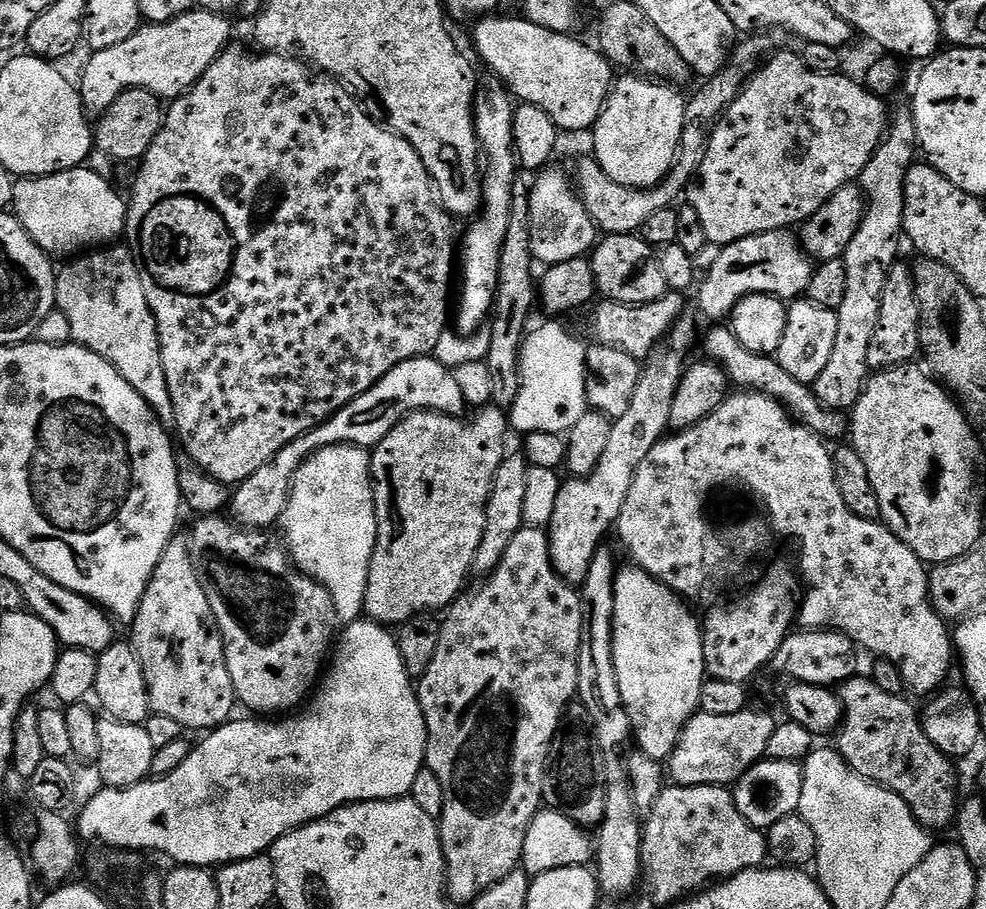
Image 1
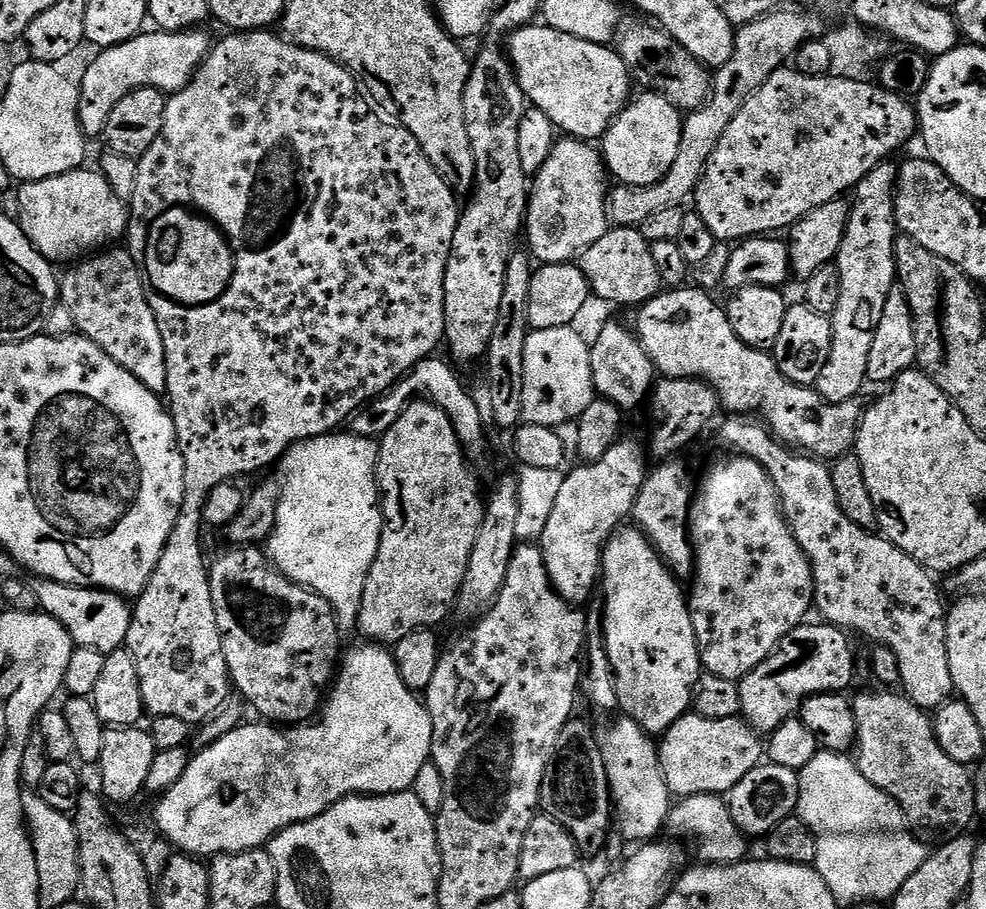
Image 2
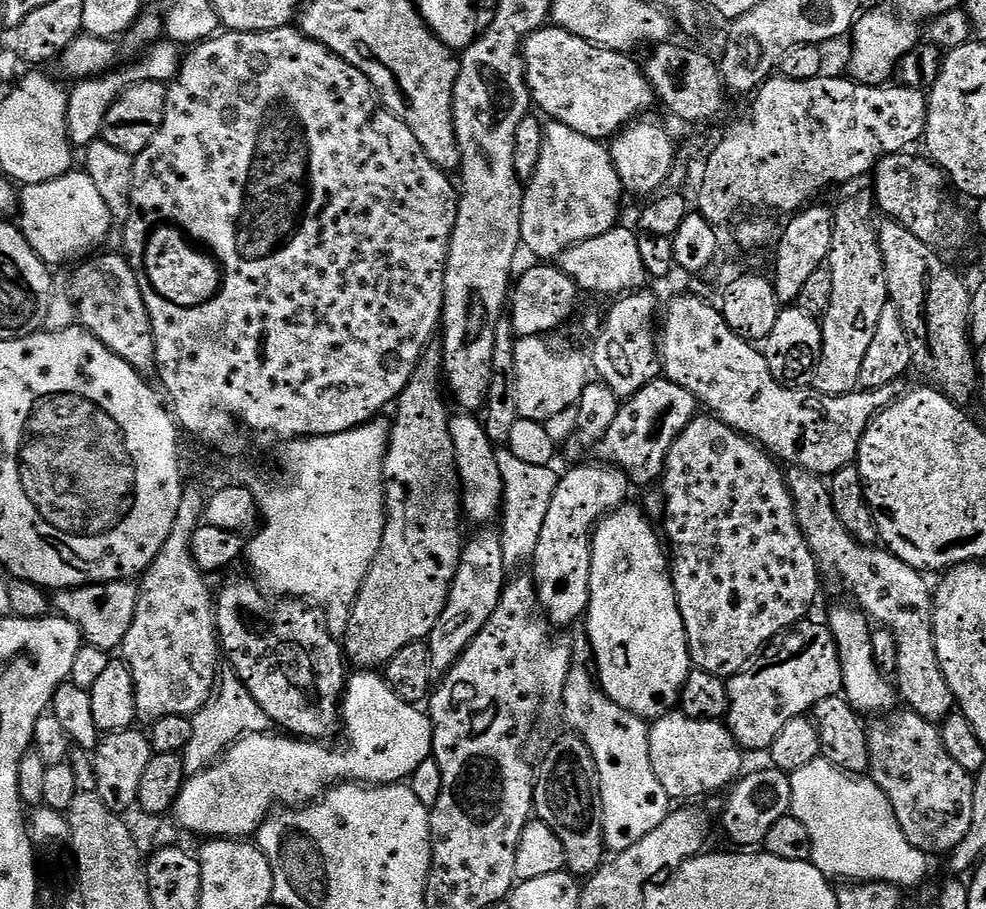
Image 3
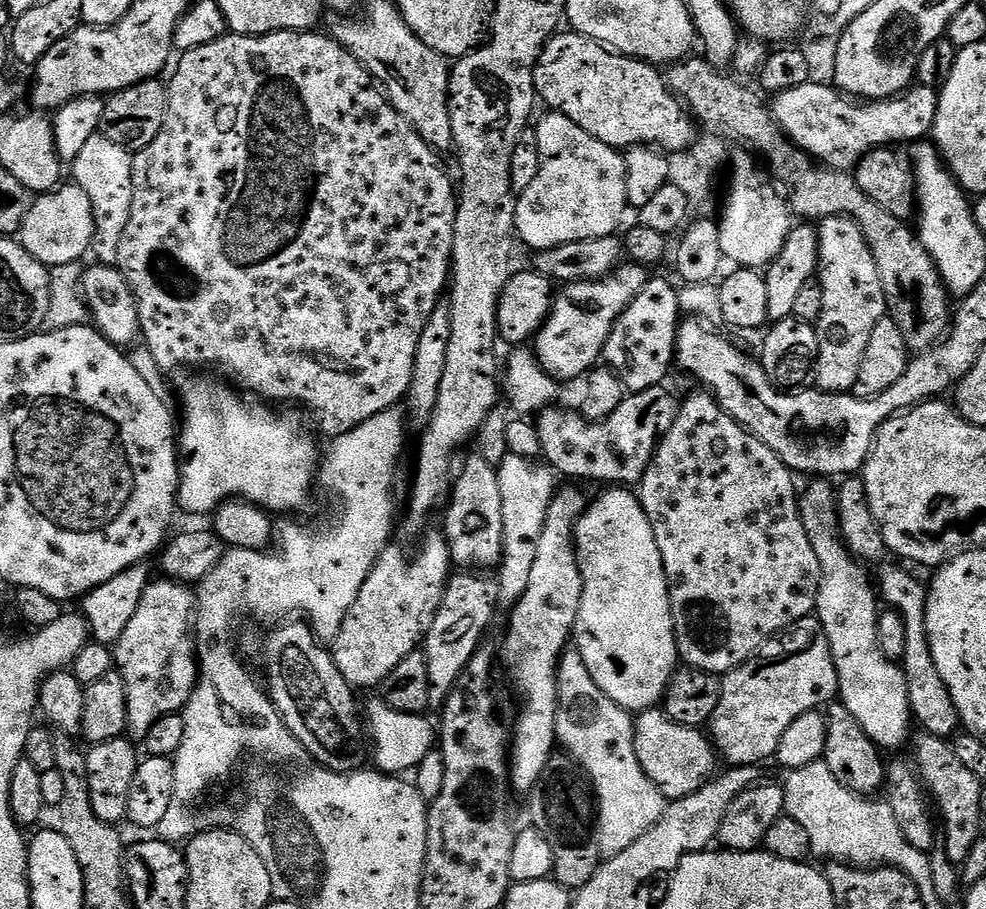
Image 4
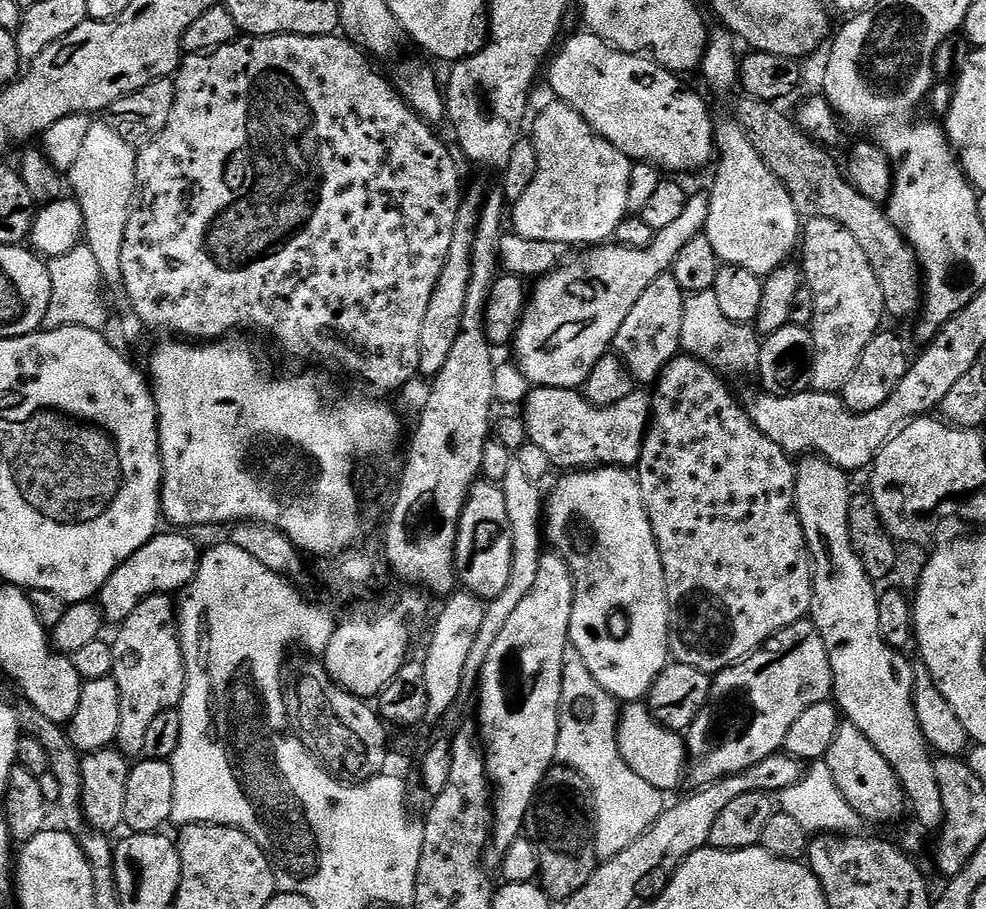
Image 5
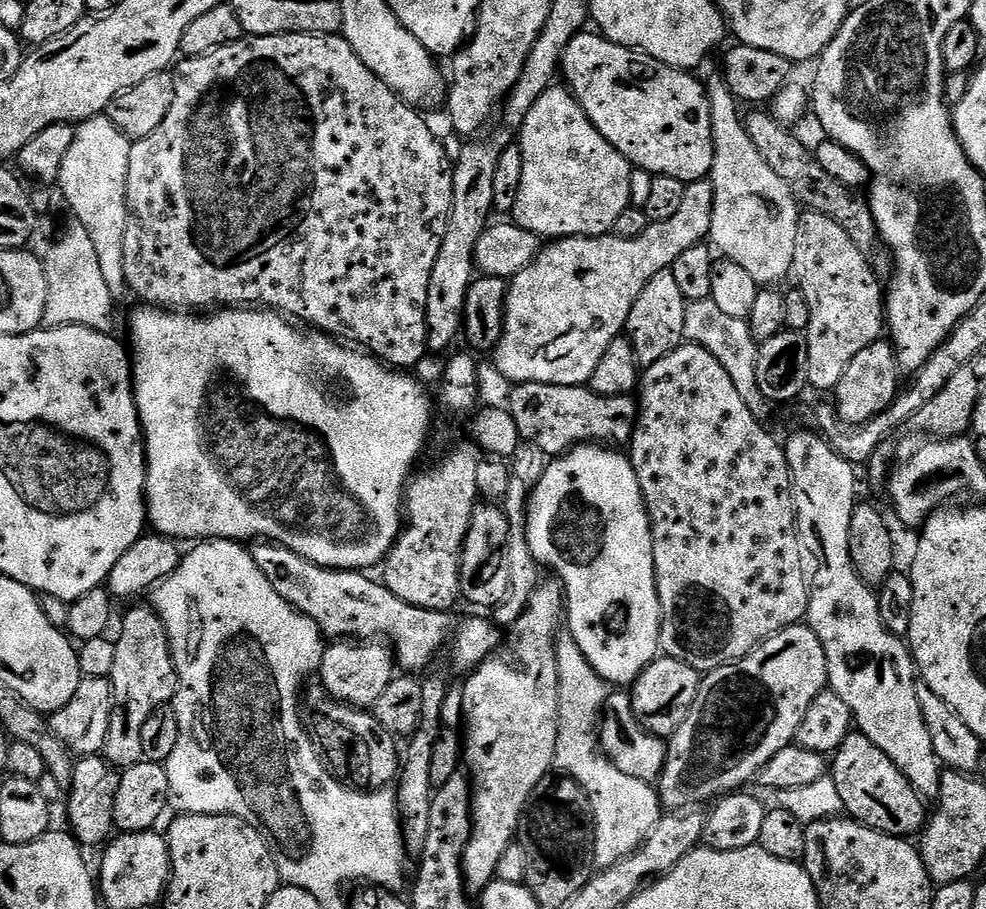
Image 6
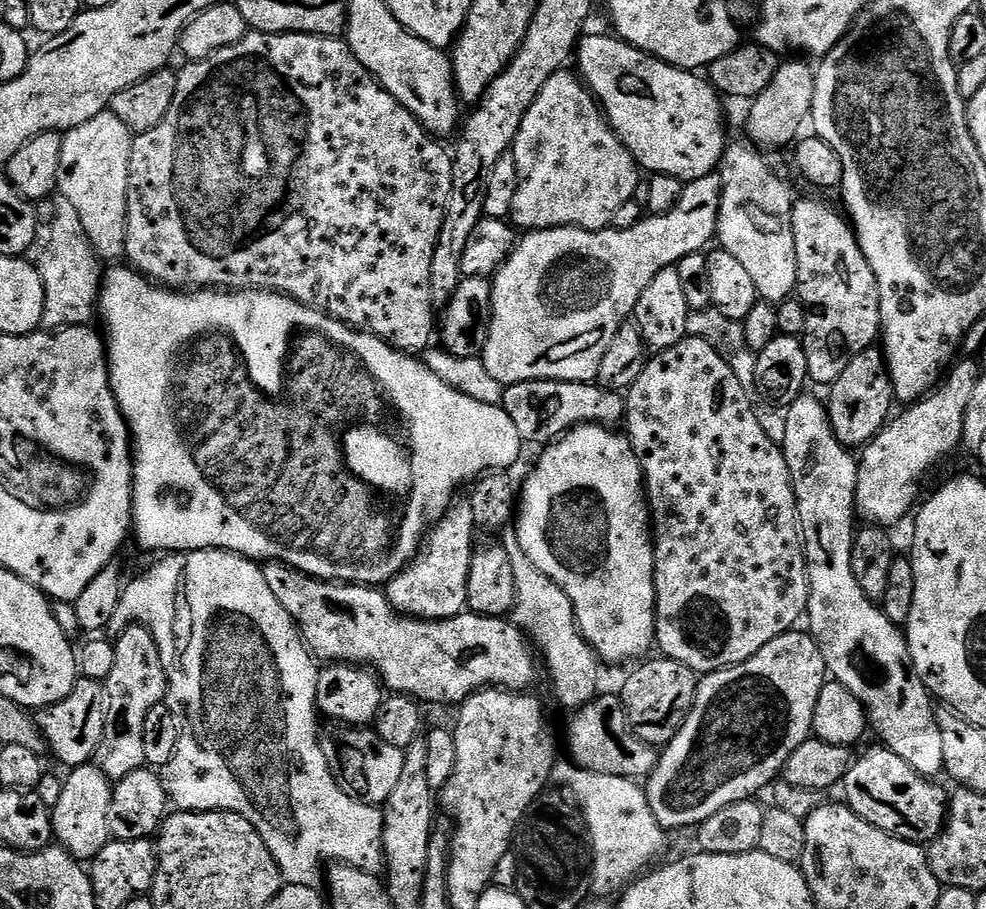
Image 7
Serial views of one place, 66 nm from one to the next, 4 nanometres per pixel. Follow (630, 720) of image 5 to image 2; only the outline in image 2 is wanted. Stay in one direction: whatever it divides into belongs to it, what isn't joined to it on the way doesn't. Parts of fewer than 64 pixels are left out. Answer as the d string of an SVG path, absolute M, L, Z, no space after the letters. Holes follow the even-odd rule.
M685 714L659 737L658 751L660 769L669 793L673 797L683 798L698 794L719 796L728 793L761 763L766 748L758 733L743 719L731 716L719 720Z

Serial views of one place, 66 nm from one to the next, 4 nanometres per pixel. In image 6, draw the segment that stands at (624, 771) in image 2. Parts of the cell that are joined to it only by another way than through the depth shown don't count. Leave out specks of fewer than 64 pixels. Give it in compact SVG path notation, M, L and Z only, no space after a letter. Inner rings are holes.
M564 634L556 641L558 654L558 746L555 771L580 783L592 803L591 819L596 829L594 860L601 869L625 860L644 845L644 840L656 829L662 815L660 793L647 780L630 778L610 762L600 746L600 722L610 688L603 678L586 662L586 654L578 650L578 642Z

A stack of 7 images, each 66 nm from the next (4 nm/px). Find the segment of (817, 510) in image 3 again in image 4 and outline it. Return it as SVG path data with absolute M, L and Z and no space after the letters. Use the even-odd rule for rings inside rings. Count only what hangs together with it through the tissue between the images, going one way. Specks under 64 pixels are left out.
M888 568L881 574L880 584L878 580L878 596L887 607L899 612L906 626L906 654L902 667L904 677L908 680L913 721L919 727L921 724L924 727L921 729L929 736L951 737L961 727L960 715L950 698L950 690L946 690L946 682L942 682L942 674L938 674L938 666L934 666L934 656L930 654L930 642L926 634L926 614L924 613L928 601L928 588L920 585L906 569Z

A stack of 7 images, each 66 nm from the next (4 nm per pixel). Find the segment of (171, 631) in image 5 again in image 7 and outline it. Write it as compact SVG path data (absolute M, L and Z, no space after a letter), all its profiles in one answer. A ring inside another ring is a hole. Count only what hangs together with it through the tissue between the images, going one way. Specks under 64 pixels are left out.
M129 624L123 632L115 637L114 667L110 669L110 678L103 681L104 694L108 698L106 710L106 726L102 734L102 742L98 742L98 750L94 763L100 767L102 774L115 782L126 778L126 774L134 774L134 770L145 767L146 749L142 742L142 729L146 727L146 714L154 710L154 706L165 703L168 695L168 679L162 670L162 658L158 650L158 642L154 642L154 634L142 624Z

